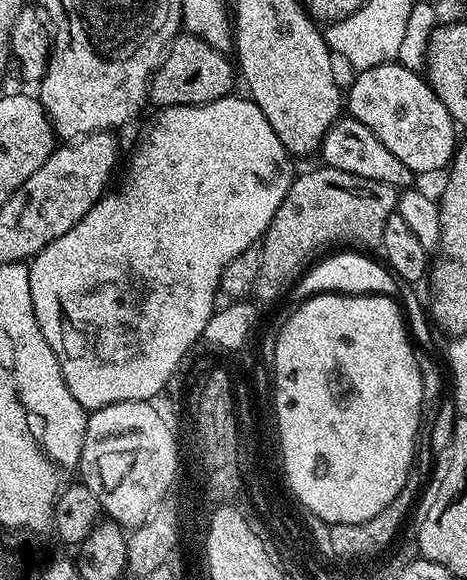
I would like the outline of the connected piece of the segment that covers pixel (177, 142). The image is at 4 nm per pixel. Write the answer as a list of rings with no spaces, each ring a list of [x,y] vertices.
[[[229,94],[209,104],[198,106],[170,106],[159,109],[152,120],[152,125],[144,132],[140,145],[132,152],[132,161],[128,164],[128,181],[117,192],[109,191],[100,197],[96,204],[74,226],[74,230],[66,230],[62,238],[54,238],[50,246],[46,246],[37,256],[32,257],[28,273],[30,274],[30,298],[34,302],[34,318],[38,318],[38,326],[56,352],[58,366],[62,370],[62,378],[66,386],[70,386],[70,394],[78,398],[85,410],[93,410],[111,403],[127,400],[151,401],[172,380],[176,367],[184,360],[184,355],[192,348],[192,343],[203,337],[204,327],[211,318],[218,301],[222,270],[238,254],[253,247],[263,237],[270,226],[274,214],[278,214],[278,206],[282,206],[282,198],[286,198],[286,190],[290,190],[294,179],[292,172],[293,157],[289,156],[286,146],[278,142],[278,134],[266,122],[266,114],[258,110],[258,106],[250,98],[243,95]]]

